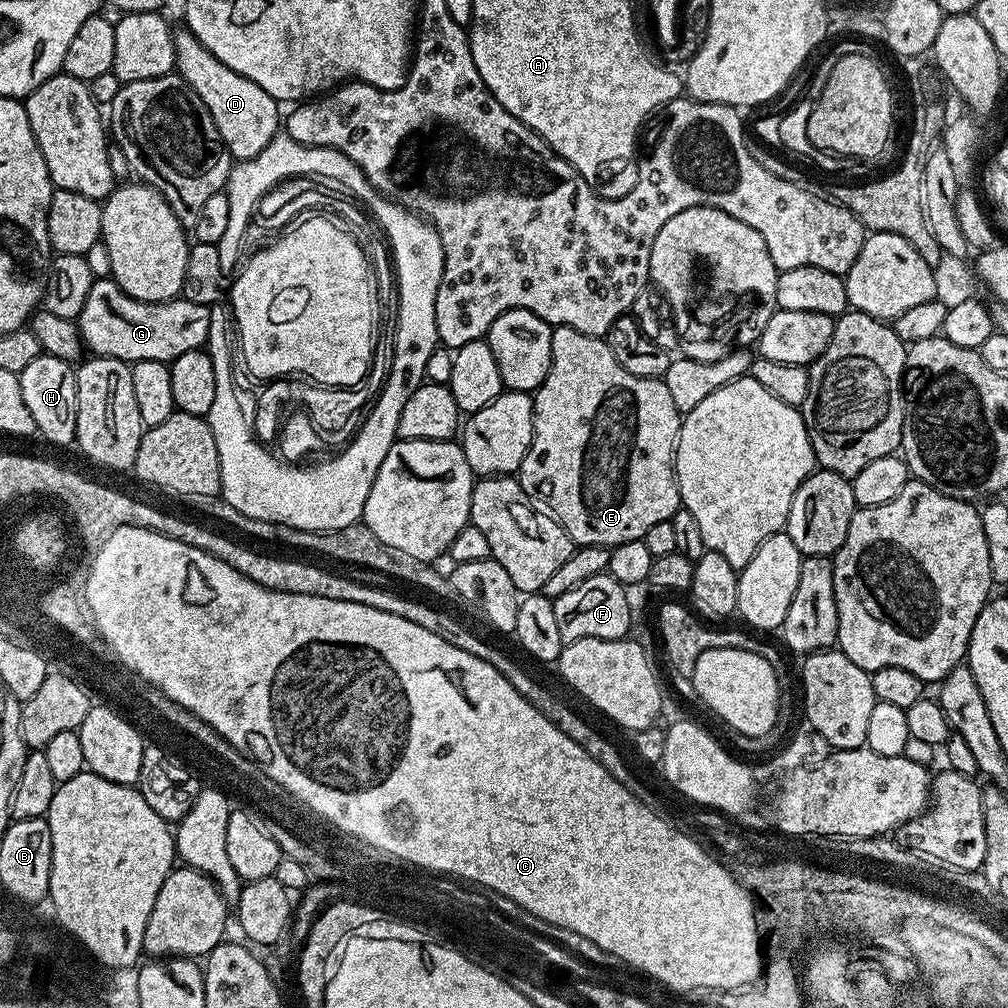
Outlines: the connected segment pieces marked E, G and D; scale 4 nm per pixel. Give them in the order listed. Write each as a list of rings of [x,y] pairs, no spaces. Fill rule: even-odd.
[[[553,327],[552,330],[552,361],[550,362],[550,370],[546,374],[546,378],[542,382],[542,386],[537,388],[532,401],[532,441],[528,447],[528,453],[524,455],[524,461],[520,463],[518,479],[522,490],[526,494],[526,498],[541,512],[546,514],[554,522],[558,522],[562,526],[562,530],[566,530],[566,534],[571,538],[573,545],[576,546],[598,546],[599,548],[614,549],[622,542],[634,542],[635,540],[643,540],[646,530],[650,530],[650,526],[654,526],[657,522],[666,522],[671,520],[672,515],[682,507],[680,503],[680,491],[676,485],[676,469],[674,467],[674,457],[676,454],[676,440],[680,436],[680,422],[682,413],[674,406],[674,398],[670,398],[670,390],[666,390],[663,379],[651,376],[650,378],[638,378],[638,374],[630,374],[630,370],[622,370],[622,366],[618,366],[618,358],[614,358],[614,354],[610,350],[607,339],[599,336],[591,336],[590,334],[582,334],[573,328]]]
[[[93,279],[90,295],[86,298],[86,306],[82,306],[82,314],[78,318],[80,339],[84,347],[92,356],[113,356],[125,362],[137,360],[163,360],[171,362],[178,358],[178,354],[186,354],[186,350],[204,348],[210,334],[210,314],[212,308],[206,304],[190,302],[183,298],[167,300],[161,304],[142,302],[138,298],[130,298],[120,289],[115,280]]]
[[[180,26],[174,32],[174,50],[176,51],[175,71],[206,102],[206,110],[210,110],[210,118],[214,118],[214,126],[218,126],[218,134],[228,147],[233,161],[239,162],[254,158],[254,154],[262,154],[269,142],[278,135],[282,124],[281,105],[273,96],[266,94],[258,82],[250,82],[242,74],[230,70],[226,62],[218,62],[198,38],[189,32],[187,27]]]

